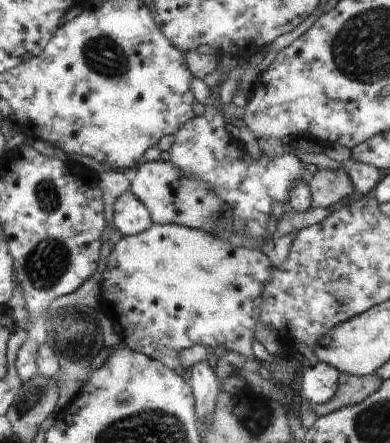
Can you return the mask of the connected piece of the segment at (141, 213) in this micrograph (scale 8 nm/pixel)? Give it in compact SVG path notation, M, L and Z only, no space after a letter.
M129 188L114 204L114 228L122 235L138 235L152 227L147 206Z

